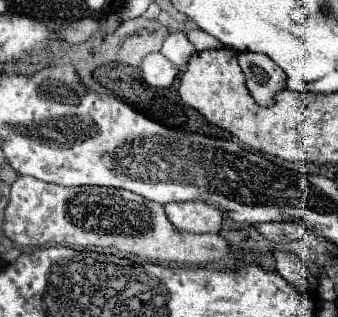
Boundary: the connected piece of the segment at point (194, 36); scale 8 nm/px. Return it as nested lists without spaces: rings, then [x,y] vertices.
[[[188,30],[186,38],[192,42],[192,46],[200,52],[200,50],[212,50],[212,48],[222,48],[220,42],[216,42],[216,38],[212,38],[210,34],[206,34],[204,30]]]

